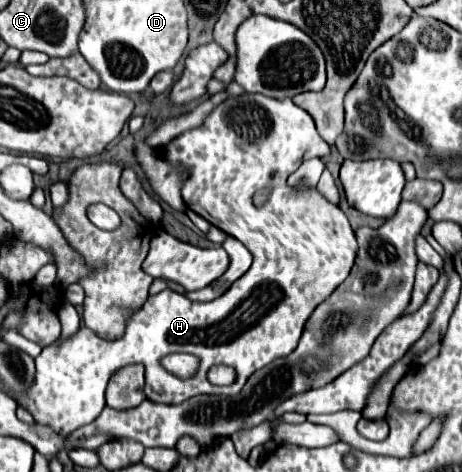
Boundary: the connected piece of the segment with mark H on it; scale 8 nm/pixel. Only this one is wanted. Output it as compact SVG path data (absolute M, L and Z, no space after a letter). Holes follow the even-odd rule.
M263 94L227 98L207 116L203 126L177 136L171 144L161 148L161 156L165 160L175 166L187 166L191 170L191 178L183 186L183 200L187 208L203 216L209 224L217 226L225 234L243 242L245 248L253 254L251 268L237 282L233 282L233 286L223 296L211 302L189 302L185 294L173 290L163 290L155 296L149 296L141 308L129 314L125 334L117 340L95 336L93 330L79 330L69 340L43 348L43 352L35 358L35 384L25 396L17 398L19 406L27 408L35 422L47 424L57 432L67 434L93 422L101 414L105 408L105 390L109 378L123 366L145 366L145 394L151 402L181 404L197 394L235 396L255 370L267 366L275 358L291 354L299 342L307 318L349 276L357 254L355 234L339 206L331 204L317 189L297 190L285 184L285 178L289 178L289 174L295 172L305 158L329 154L331 146L319 136L309 112L293 104L293 100L275 100ZM259 190L269 190L269 198L263 208L253 204L253 194ZM173 352L191 352L201 358L201 368L191 380L179 380L159 364L163 356ZM219 364L235 368L237 376L233 384L215 386L207 380L207 372Z

